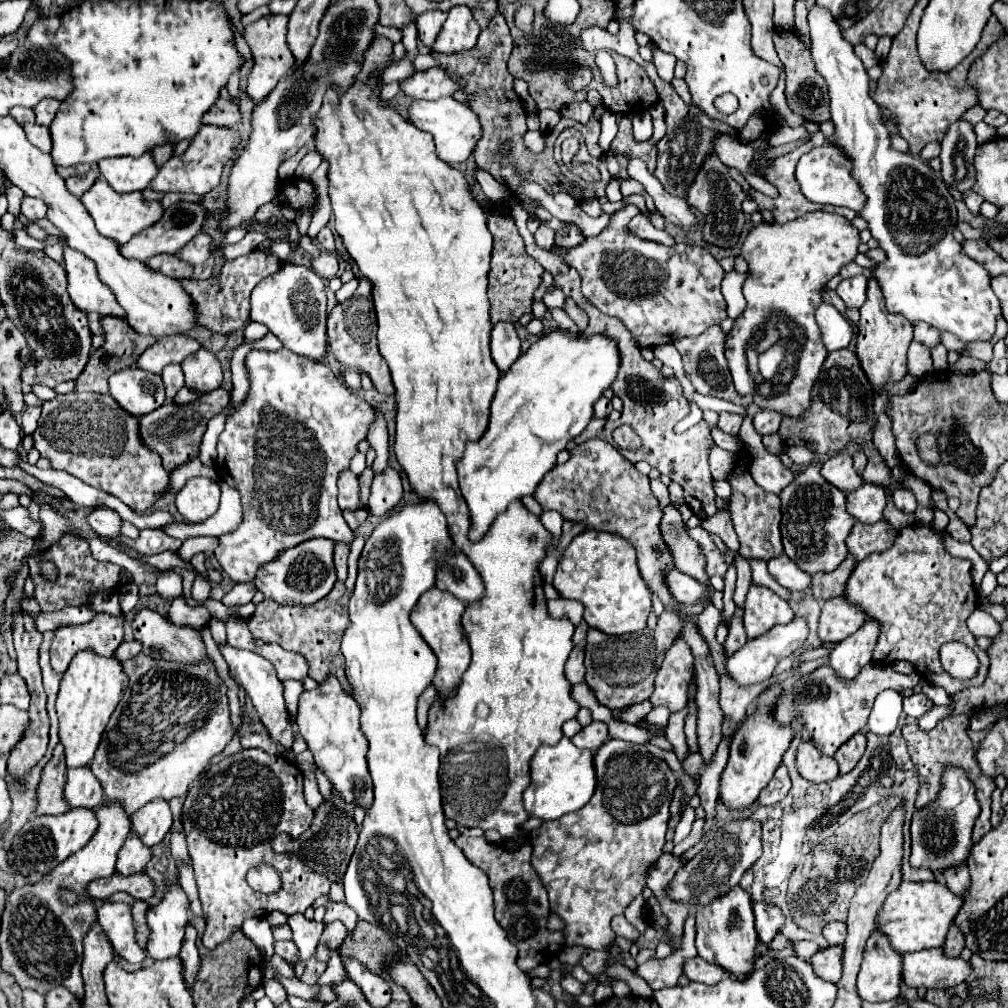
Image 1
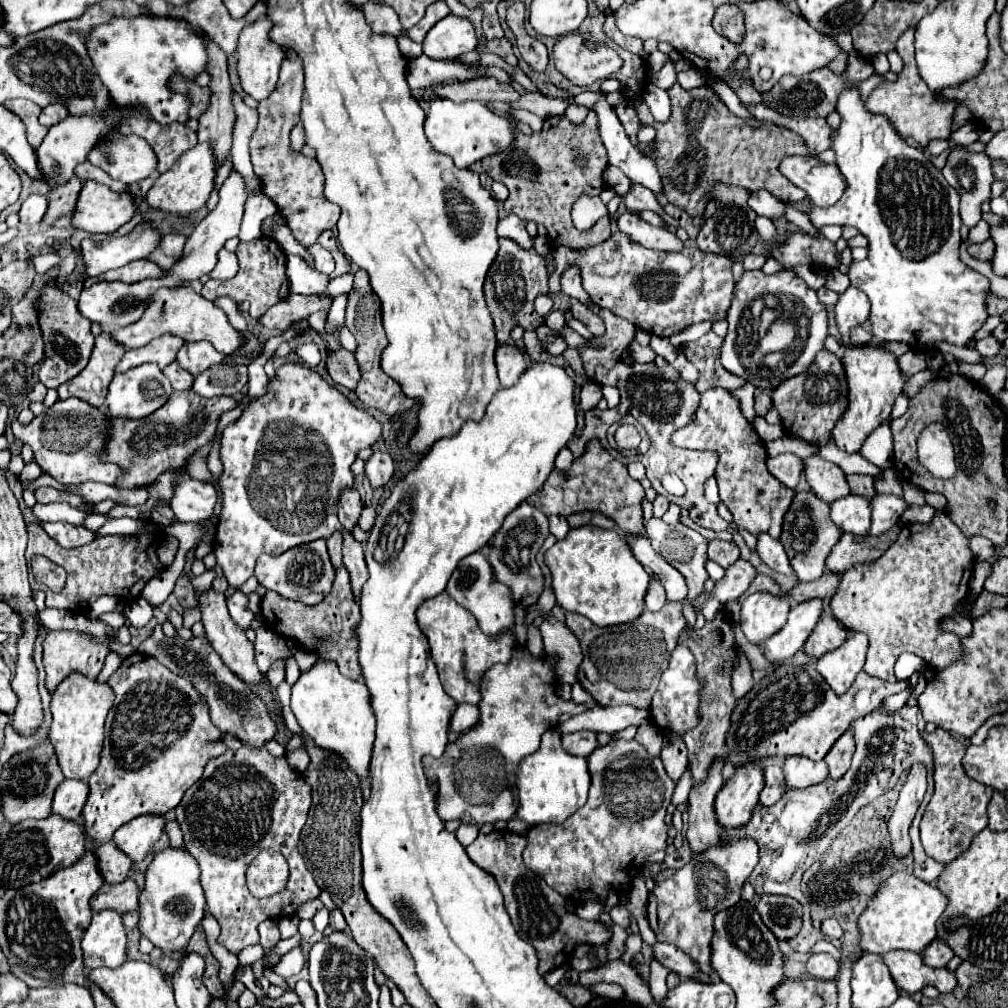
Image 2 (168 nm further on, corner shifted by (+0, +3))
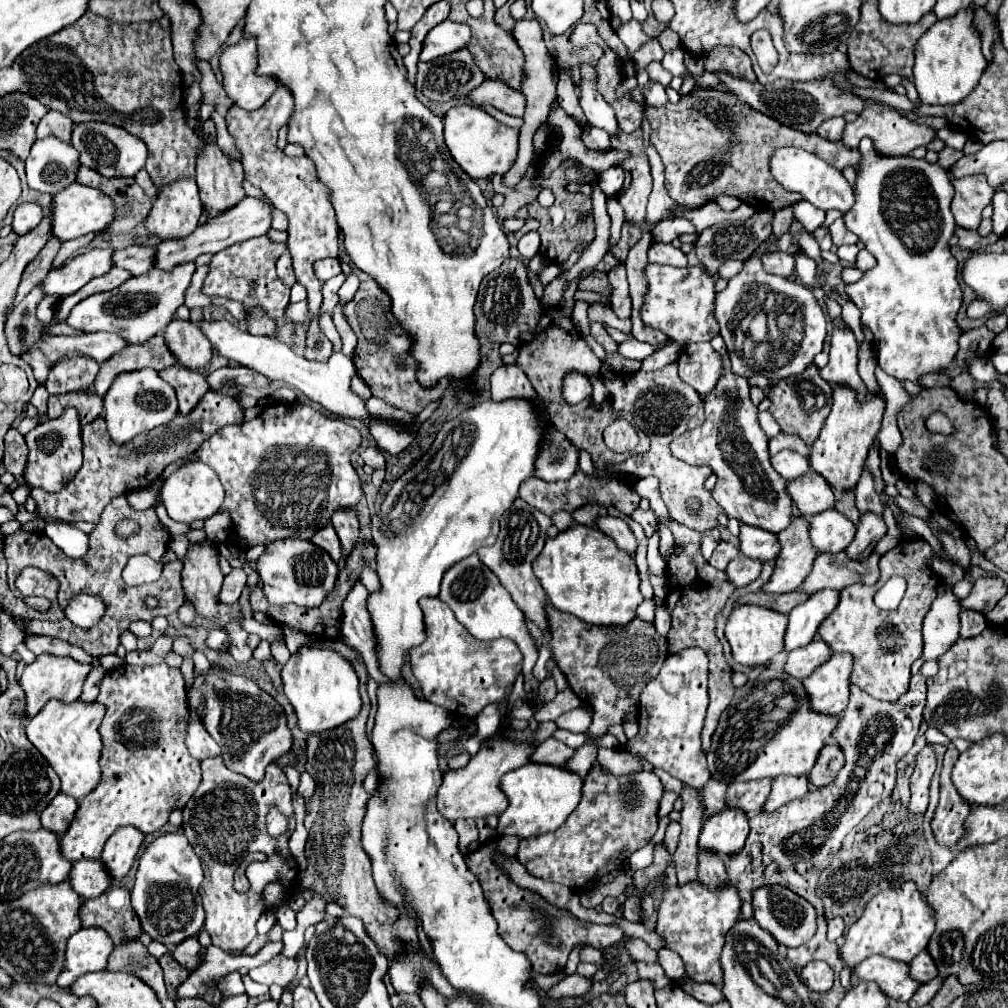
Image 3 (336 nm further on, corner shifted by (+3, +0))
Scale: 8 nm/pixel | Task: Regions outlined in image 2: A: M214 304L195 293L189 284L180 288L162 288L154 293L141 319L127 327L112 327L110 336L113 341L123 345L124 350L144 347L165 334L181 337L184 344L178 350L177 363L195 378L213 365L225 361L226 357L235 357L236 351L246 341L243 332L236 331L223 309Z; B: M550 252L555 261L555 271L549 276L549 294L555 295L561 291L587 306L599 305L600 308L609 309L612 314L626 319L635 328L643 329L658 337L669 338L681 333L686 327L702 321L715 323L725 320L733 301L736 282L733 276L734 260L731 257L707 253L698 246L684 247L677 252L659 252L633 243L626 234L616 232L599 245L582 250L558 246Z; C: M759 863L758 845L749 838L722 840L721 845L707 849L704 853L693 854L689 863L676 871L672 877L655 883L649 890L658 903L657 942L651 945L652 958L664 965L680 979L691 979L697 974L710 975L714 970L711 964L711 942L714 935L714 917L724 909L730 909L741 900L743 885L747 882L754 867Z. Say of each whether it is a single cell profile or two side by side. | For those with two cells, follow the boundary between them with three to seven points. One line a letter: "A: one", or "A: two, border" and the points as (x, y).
A: two, border (184, 342), (207, 340), (225, 357)
B: two, border (561, 290), (559, 288), (559, 277), (574, 263), (578, 266), (583, 289), (593, 303)
C: two, border (657, 942), (669, 942), (681, 949), (695, 963), (700, 972)

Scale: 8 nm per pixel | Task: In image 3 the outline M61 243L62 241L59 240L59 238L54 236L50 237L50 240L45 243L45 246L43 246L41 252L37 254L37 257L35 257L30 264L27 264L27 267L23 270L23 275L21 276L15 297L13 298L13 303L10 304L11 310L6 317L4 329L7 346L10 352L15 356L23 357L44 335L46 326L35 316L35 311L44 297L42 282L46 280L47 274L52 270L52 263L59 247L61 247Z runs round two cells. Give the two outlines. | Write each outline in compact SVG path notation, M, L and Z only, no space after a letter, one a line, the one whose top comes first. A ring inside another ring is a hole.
M50 237L50 240L45 243L43 249L37 257L30 264L27 264L19 287L17 288L13 303L10 304L10 309L14 309L14 306L19 304L31 290L42 285L43 280L46 280L47 274L52 270L52 263L57 255L59 247L61 247L62 241L57 237Z
M40 285L14 306L6 317L4 334L7 346L15 356L23 357L44 335L46 326L35 316L37 306L43 297L44 292Z

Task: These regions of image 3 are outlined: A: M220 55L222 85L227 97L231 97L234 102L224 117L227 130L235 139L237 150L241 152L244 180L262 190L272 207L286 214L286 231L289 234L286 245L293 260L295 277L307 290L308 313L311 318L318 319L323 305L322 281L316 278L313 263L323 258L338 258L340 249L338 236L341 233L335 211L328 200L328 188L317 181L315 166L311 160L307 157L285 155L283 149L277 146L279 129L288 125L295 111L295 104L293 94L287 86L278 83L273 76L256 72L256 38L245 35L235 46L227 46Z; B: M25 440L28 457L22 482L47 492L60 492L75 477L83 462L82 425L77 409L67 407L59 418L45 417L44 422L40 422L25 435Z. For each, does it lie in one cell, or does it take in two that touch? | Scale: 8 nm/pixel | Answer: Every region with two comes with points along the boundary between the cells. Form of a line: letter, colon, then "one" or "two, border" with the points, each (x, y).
A: two, border (279, 83), (259, 107), (245, 109), (234, 103)
B: one

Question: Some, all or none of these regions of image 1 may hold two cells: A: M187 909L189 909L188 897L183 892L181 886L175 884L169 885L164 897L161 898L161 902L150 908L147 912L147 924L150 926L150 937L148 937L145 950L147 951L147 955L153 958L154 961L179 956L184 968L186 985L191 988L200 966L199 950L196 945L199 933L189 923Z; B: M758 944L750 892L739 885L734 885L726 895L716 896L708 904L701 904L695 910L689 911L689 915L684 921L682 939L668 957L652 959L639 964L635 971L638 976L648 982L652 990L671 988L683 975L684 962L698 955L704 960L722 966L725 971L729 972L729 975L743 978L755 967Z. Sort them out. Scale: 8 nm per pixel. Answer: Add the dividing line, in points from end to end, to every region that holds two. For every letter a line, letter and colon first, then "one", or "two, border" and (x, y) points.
A: two, border (189, 923), (184, 928), (178, 952), (179, 955)
B: two, border (694, 910), (696, 932), (694, 945), (697, 954)

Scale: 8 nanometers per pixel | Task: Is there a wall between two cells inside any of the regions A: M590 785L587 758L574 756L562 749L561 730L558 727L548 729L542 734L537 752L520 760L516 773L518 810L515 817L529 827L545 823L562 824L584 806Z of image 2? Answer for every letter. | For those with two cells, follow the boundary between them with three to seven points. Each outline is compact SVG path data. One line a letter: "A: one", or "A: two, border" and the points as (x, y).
A: one

